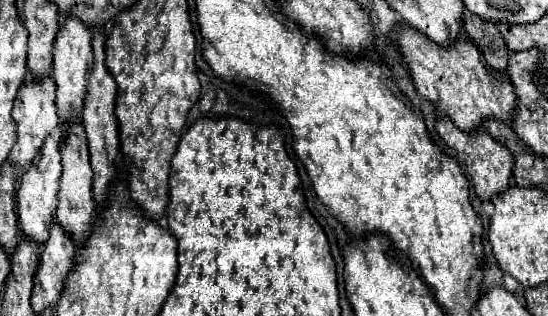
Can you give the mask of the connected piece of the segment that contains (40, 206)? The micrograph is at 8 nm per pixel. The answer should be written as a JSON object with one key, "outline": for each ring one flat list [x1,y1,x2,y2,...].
{"outline":[[48,136,42,152,38,158,34,158,30,170,22,176,22,186,18,190,18,222,20,222,20,232,22,238,28,238,30,242,44,244,48,240,48,230,54,222,56,206,58,206,58,188,60,188,60,150,58,150,58,140]]}

